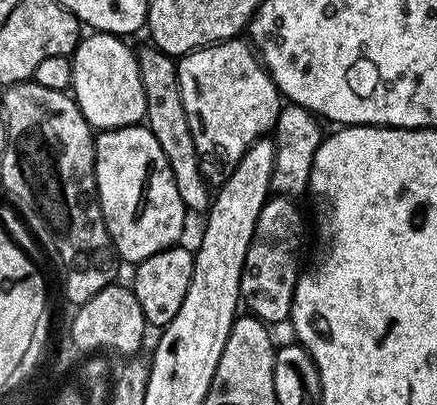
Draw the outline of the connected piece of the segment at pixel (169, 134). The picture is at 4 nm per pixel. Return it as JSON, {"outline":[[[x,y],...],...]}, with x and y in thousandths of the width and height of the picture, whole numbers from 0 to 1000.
{"outline":[[[350,111],[334,114],[325,126],[311,128],[332,232],[330,301],[341,323],[355,328],[355,348],[364,348],[364,360],[373,365],[373,388],[382,388],[382,407],[391,407],[391,427],[400,437],[400,467],[410,467],[410,486],[419,496],[426,523],[476,523],[483,462],[460,435],[460,390],[451,385],[428,279],[419,269],[419,240],[410,230],[410,190],[400,146],[362,126]]]}

